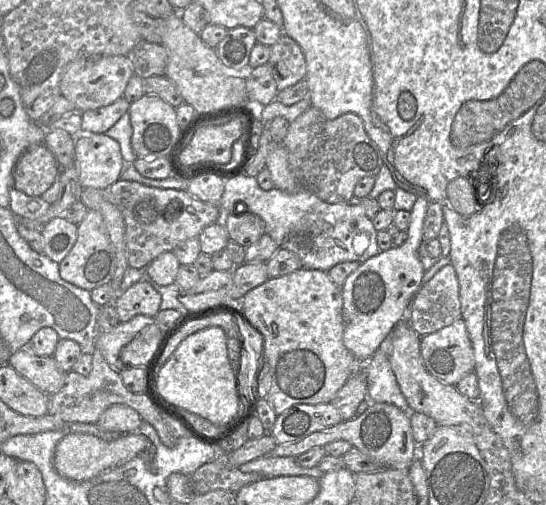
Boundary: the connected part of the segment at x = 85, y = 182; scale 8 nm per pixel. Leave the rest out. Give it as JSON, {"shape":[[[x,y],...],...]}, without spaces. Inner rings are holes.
{"shape":[[[82,133],[76,136],[74,150],[82,188],[108,190],[120,179],[124,166],[120,146],[105,133]]]}

